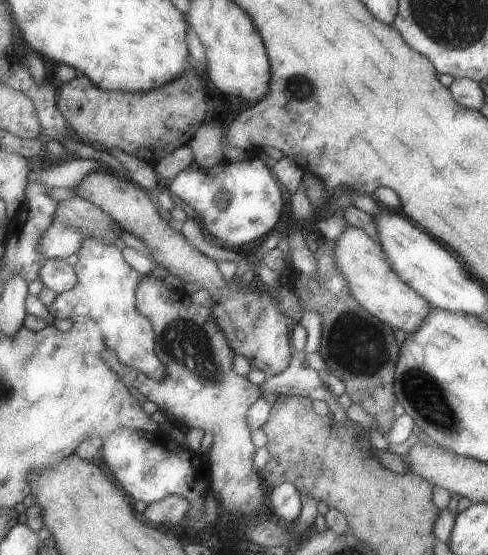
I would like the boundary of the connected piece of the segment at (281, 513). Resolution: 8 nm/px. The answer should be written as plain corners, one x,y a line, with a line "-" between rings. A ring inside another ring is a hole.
279,483
269,489
269,515
281,522
293,522
302,511
303,498
291,483

